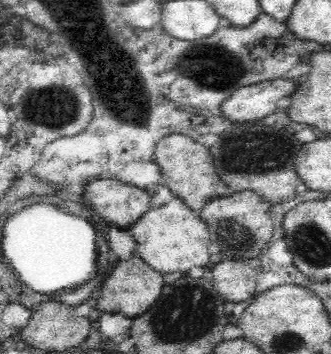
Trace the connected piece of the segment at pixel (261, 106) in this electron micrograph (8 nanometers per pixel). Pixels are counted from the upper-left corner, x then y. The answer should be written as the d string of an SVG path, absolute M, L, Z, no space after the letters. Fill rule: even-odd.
M282 79L264 80L262 83L241 87L220 103L220 114L223 121L248 123L256 119L264 119L274 113L276 103L290 95L294 87Z

